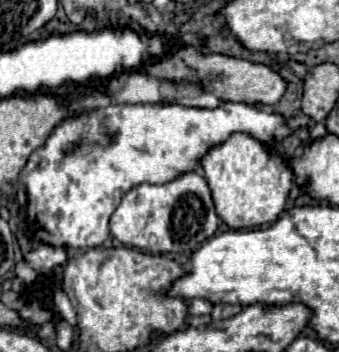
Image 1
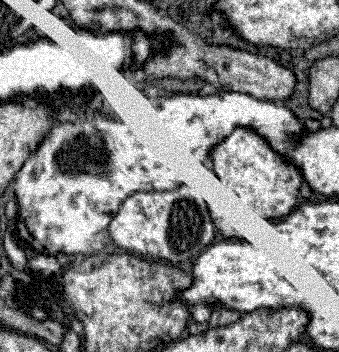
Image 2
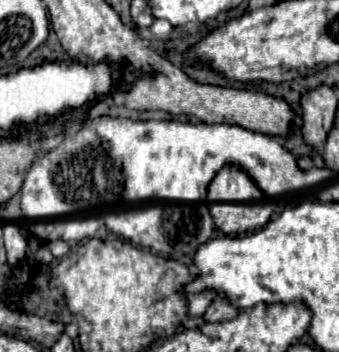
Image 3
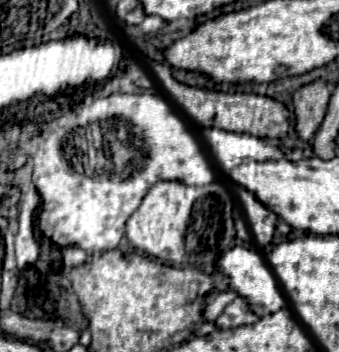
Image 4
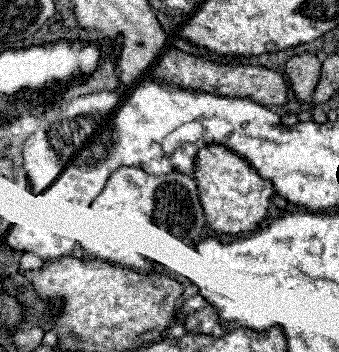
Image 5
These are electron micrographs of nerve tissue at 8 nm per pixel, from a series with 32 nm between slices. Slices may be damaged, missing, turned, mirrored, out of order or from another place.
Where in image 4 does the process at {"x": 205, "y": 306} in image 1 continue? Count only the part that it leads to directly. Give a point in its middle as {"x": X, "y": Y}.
{"x": 217, "y": 302}

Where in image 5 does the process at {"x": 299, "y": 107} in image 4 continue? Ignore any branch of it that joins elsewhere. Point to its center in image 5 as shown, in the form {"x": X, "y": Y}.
{"x": 303, "y": 68}

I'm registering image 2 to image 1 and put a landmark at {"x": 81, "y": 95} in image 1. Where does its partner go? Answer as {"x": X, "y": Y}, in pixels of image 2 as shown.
{"x": 75, "y": 105}

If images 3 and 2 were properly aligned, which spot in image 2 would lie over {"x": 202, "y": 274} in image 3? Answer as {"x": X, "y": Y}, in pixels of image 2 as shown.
{"x": 208, "y": 279}

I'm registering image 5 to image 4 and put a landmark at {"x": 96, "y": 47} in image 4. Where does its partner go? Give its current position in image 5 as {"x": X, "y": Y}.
{"x": 79, "y": 46}

